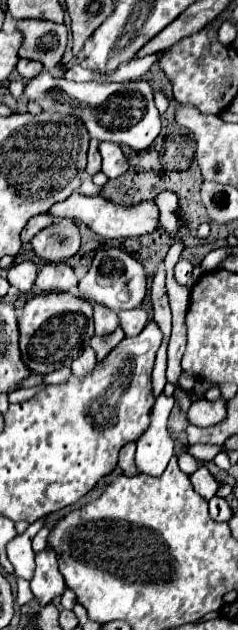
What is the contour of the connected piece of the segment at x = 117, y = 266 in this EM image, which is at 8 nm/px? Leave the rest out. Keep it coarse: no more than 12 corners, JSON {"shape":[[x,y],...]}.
{"shape":[[97,251],[79,293],[113,311],[139,307],[143,265]]}

